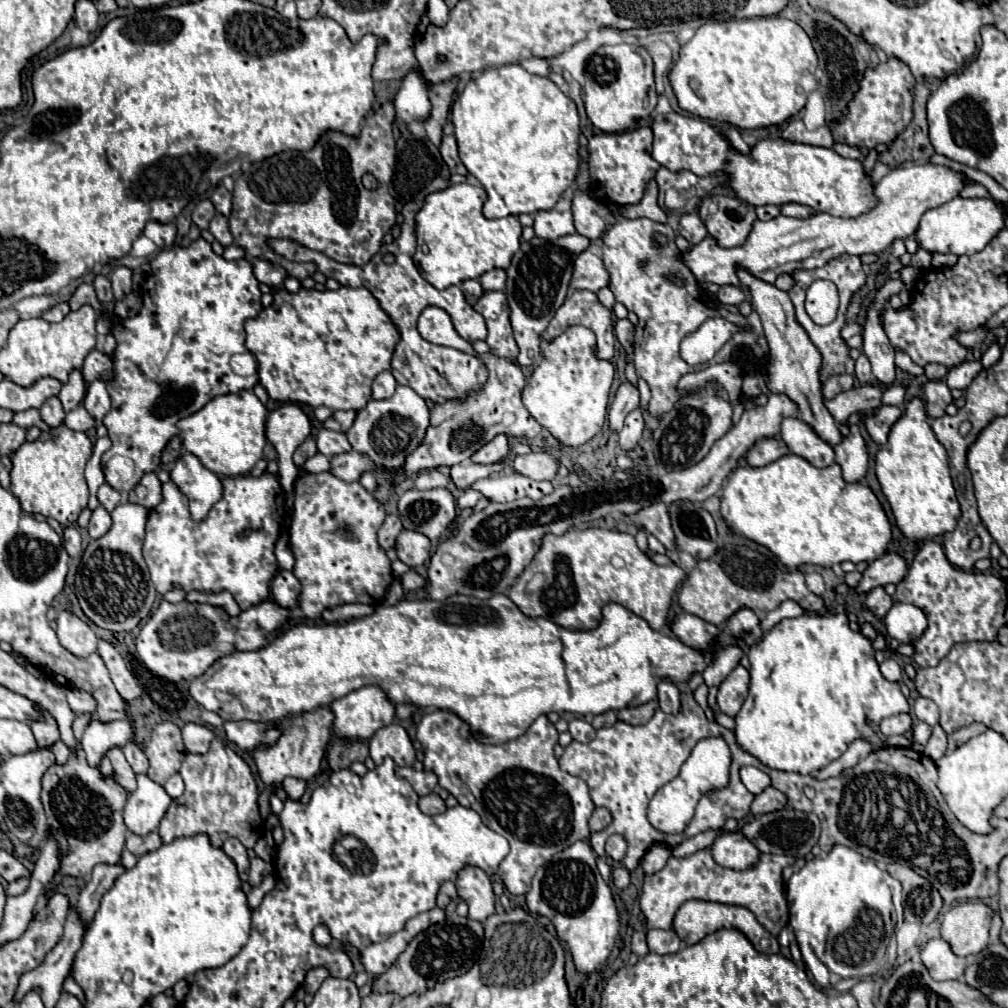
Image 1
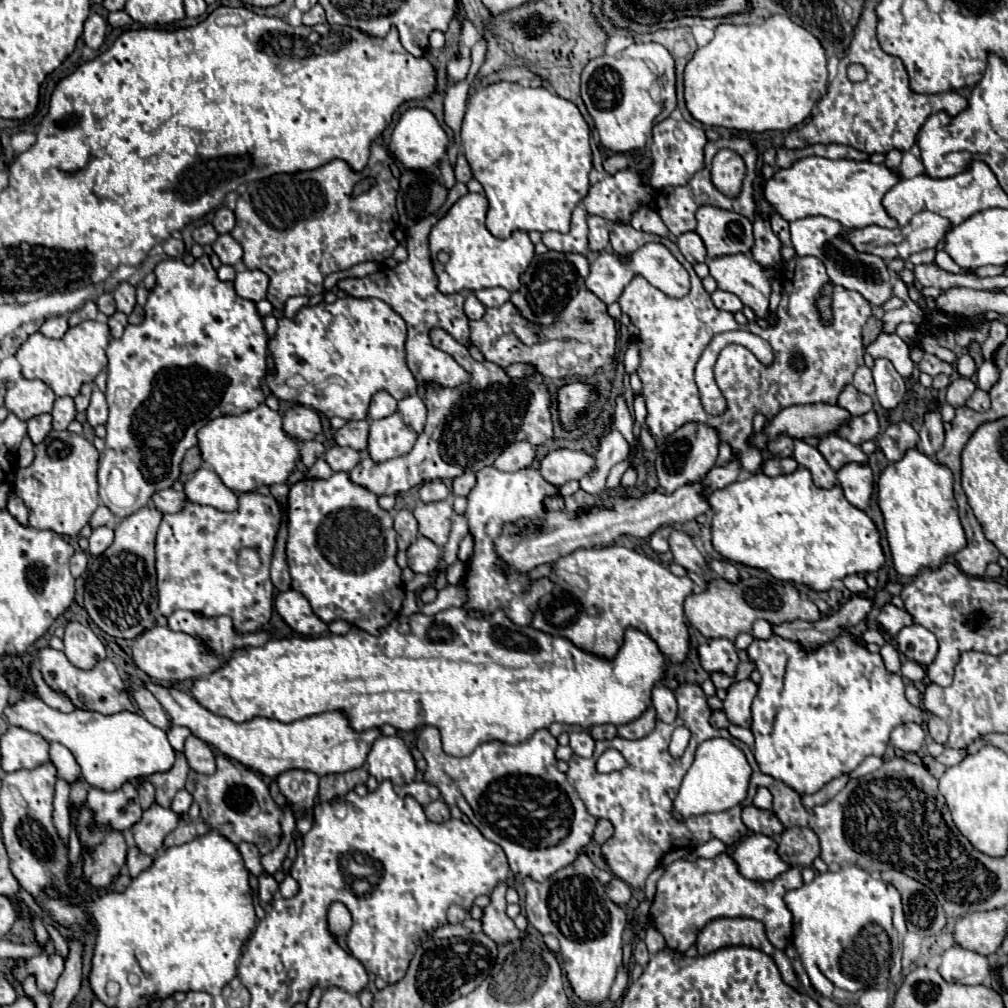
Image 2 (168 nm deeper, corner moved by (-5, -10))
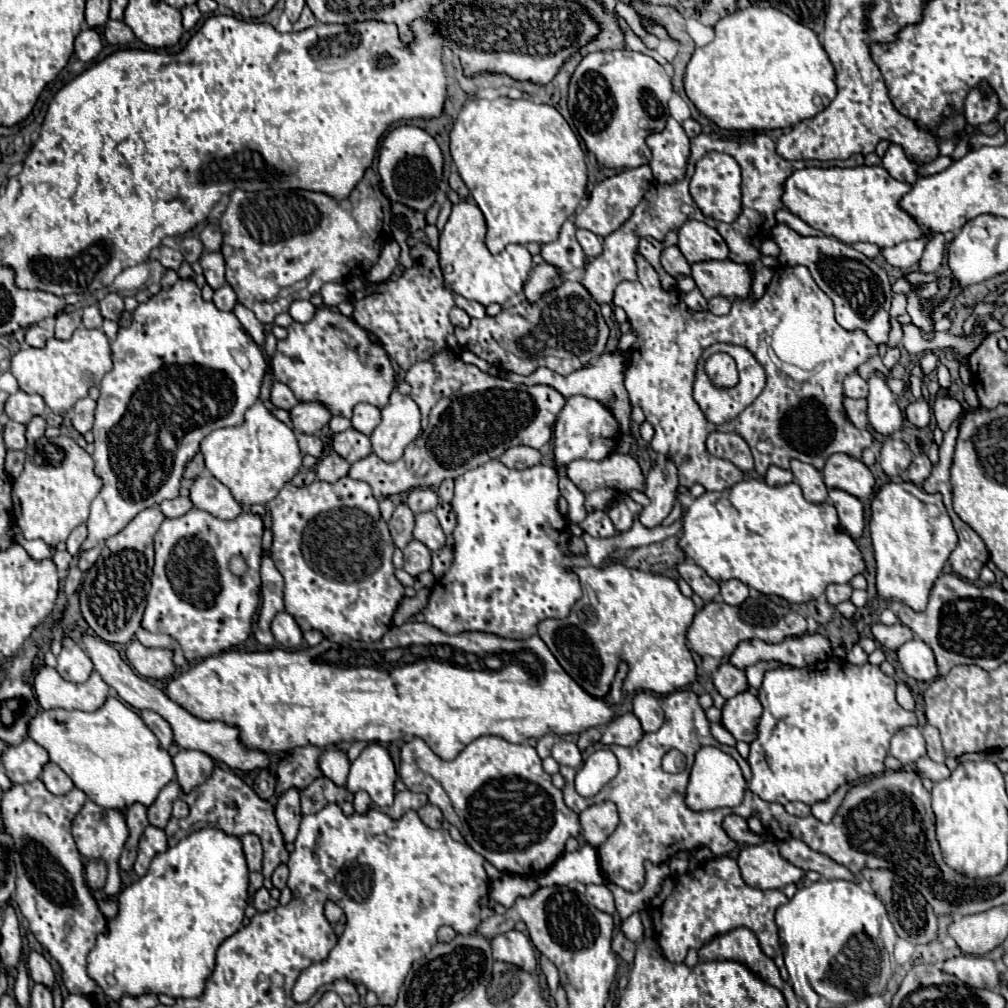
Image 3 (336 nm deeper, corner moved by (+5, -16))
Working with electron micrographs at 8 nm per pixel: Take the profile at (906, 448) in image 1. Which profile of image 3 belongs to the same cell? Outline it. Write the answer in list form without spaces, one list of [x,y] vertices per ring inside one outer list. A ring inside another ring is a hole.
[[[888,482],[872,500],[870,536],[876,558],[876,592],[882,600],[898,600],[914,612],[928,604],[930,590],[940,576],[950,552],[958,544],[952,520],[940,494],[926,494],[910,482]]]

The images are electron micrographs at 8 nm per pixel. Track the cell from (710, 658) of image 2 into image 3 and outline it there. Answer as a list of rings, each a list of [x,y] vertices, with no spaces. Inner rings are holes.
[[[724,662],[718,666],[718,670],[714,670],[714,686],[728,700],[740,692],[746,692],[748,680],[746,680],[746,674],[742,670]]]

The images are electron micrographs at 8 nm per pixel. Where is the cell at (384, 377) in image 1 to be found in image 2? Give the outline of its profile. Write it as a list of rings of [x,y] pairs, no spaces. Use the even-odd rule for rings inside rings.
[[[380,390],[380,392],[376,392],[372,396],[368,418],[370,420],[378,420],[378,418],[386,418],[388,414],[394,414],[396,412],[396,404],[398,404],[398,400],[392,398],[392,394],[388,394],[386,390]]]

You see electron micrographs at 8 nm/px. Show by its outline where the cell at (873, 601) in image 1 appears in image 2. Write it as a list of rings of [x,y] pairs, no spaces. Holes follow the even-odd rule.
[[[884,604],[878,614],[878,622],[886,632],[890,632],[890,636],[896,636],[900,628],[910,626],[914,620],[906,610],[896,608],[894,604]]]

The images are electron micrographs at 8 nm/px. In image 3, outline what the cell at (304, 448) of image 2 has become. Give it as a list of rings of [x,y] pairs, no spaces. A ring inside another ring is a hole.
[[[296,432],[296,438],[298,438],[298,444],[300,444],[300,450],[302,454],[310,454],[310,456],[316,456],[320,458],[322,454],[322,440],[318,436],[310,436],[310,434],[302,434],[302,432]]]

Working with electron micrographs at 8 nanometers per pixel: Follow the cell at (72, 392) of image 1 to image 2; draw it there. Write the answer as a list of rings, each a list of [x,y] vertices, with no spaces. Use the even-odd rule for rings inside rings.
[[[56,398],[54,410],[52,410],[52,426],[54,430],[66,430],[68,424],[76,418],[76,406],[72,398]]]

